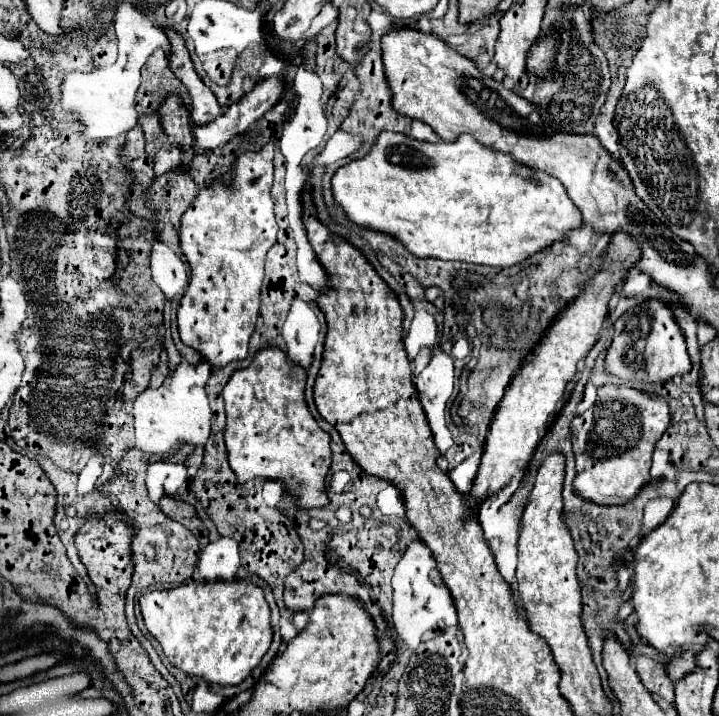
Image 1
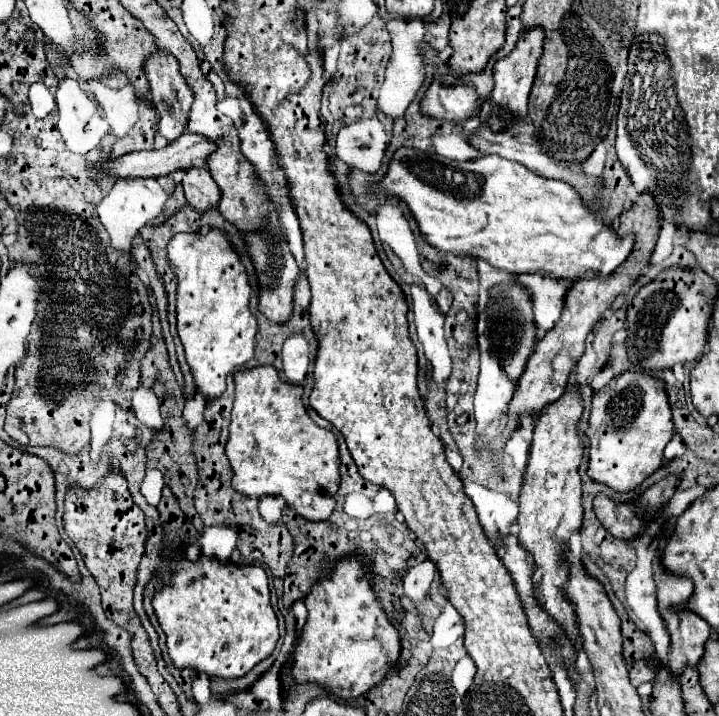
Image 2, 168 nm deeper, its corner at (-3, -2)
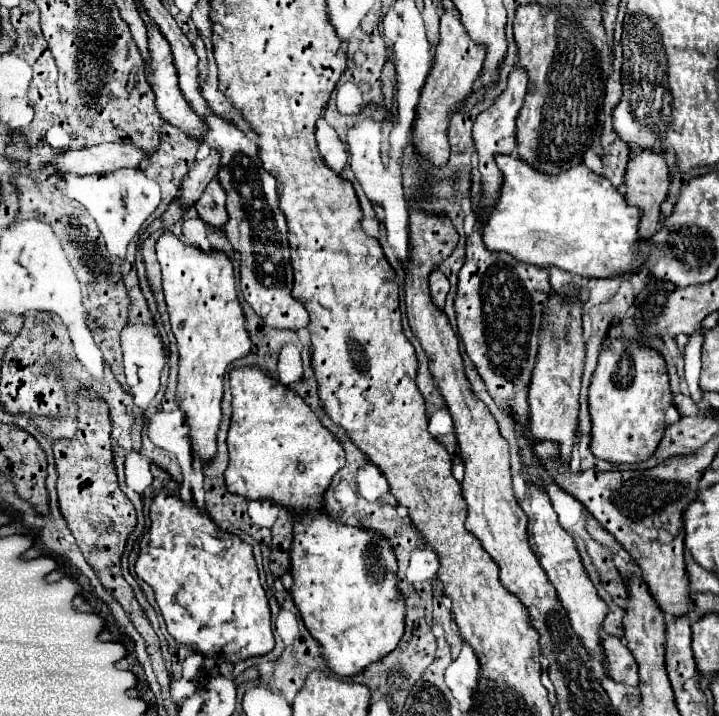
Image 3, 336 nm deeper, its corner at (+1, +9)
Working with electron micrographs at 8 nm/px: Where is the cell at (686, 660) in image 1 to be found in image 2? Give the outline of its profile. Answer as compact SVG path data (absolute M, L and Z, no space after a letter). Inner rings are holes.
M636 661L630 665L630 679L632 679L632 685L638 687L646 681L652 681L654 679L654 671L650 671L650 667L646 665L646 661Z

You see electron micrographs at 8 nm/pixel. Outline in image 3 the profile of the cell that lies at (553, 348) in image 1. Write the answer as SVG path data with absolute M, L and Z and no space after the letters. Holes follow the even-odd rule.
M640 152L628 162L626 180L624 180L624 190L626 190L624 198L626 198L626 204L632 204L642 212L638 232L644 240L650 240L660 228L660 204L668 196L668 186L670 186L670 174L668 174L668 164L664 156L654 152Z

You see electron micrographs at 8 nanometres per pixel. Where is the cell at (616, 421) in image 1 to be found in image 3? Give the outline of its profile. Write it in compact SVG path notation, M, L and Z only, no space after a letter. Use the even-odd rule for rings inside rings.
M616 338L608 350L600 352L590 384L590 450L600 460L612 464L632 464L648 460L658 448L666 430L666 408L672 406L668 372L656 350L640 348L626 338Z

